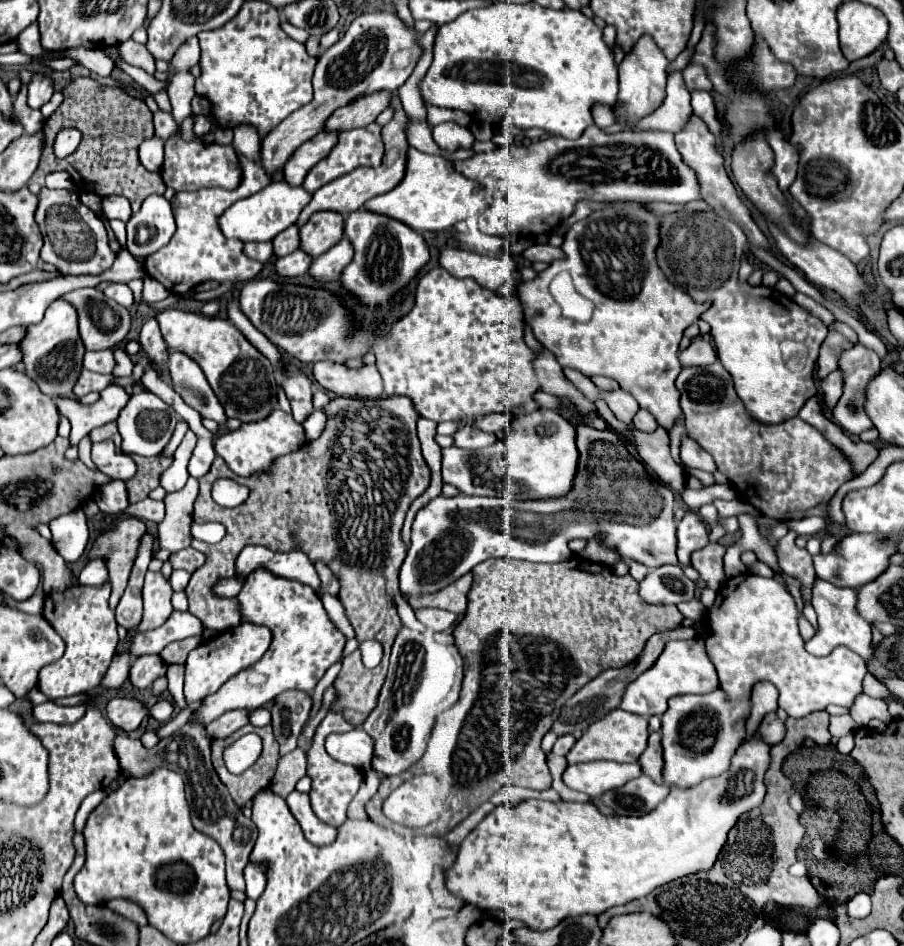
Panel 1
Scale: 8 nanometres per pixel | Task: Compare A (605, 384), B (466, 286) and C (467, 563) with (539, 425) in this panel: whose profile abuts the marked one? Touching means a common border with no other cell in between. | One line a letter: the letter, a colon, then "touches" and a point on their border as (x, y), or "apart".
A: apart
B: touches (475, 449)
C: touches (534, 498)

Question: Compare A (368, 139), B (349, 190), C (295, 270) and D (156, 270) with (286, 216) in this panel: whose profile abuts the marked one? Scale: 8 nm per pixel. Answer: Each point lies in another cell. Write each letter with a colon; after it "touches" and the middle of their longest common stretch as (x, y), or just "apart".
A: touches (306, 189)
B: touches (303, 208)
C: apart
D: touches (229, 206)

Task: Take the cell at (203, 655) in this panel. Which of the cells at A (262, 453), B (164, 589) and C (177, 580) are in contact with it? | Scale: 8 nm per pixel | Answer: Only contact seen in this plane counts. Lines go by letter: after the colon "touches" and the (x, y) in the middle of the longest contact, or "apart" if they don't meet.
A: apart
B: apart
C: apart

